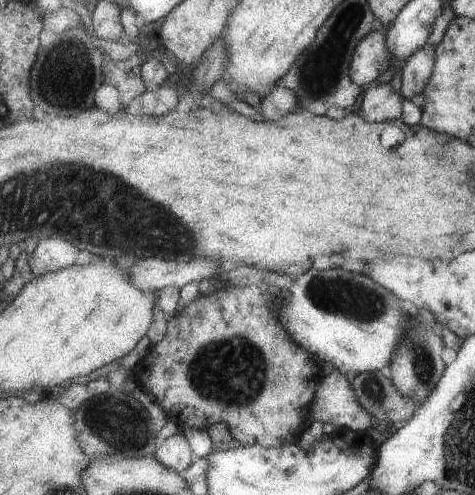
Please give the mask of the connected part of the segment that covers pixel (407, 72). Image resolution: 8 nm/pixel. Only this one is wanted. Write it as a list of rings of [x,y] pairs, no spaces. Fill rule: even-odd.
[[[425,45],[420,48],[401,68],[400,98],[410,98],[427,86],[436,65],[436,47]]]

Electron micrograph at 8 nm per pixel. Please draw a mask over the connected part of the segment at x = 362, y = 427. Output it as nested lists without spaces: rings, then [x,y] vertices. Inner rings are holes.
[[[334,368],[319,383],[311,420],[332,423],[358,433],[373,431],[372,414],[361,404],[353,386],[352,375]]]

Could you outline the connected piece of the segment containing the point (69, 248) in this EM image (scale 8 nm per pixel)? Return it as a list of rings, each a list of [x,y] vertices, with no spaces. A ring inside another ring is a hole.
[[[65,238],[41,240],[31,254],[30,265],[37,277],[75,265],[79,248]]]

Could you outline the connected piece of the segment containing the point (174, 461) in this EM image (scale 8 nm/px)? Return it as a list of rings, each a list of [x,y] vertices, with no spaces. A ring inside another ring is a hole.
[[[177,432],[176,435],[171,435],[161,442],[155,458],[165,466],[183,474],[194,463],[196,457],[191,450],[189,440],[182,432]]]

